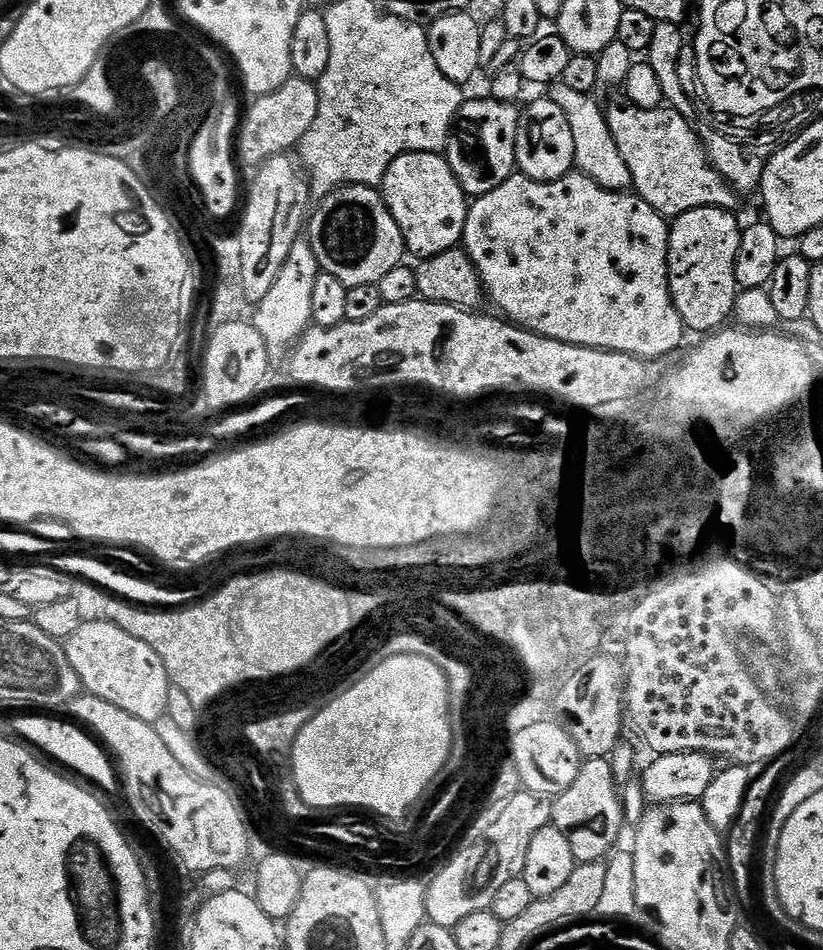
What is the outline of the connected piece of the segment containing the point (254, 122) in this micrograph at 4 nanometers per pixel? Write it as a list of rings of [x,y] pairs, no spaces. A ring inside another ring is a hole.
[[[295,74],[286,82],[282,82],[278,90],[255,97],[248,113],[244,118],[242,116],[238,124],[239,159],[244,159],[246,163],[252,164],[251,166],[259,166],[270,158],[299,149],[302,138],[306,138],[306,130],[310,130],[310,126],[314,126],[314,118],[318,118],[319,97],[317,81],[307,80]]]

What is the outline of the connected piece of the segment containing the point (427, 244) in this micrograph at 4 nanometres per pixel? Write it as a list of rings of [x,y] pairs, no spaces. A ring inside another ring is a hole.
[[[407,152],[394,158],[384,175],[382,195],[402,230],[405,249],[416,258],[437,256],[463,241],[470,200],[441,153]]]

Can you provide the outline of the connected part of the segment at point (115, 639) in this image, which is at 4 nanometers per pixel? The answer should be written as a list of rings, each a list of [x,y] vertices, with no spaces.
[[[88,618],[63,645],[66,658],[70,658],[70,666],[74,666],[74,674],[78,674],[87,695],[102,698],[110,706],[118,706],[118,710],[126,710],[126,714],[134,714],[134,718],[142,718],[151,725],[167,713],[170,681],[166,666],[134,634],[126,634],[126,630],[105,620]]]

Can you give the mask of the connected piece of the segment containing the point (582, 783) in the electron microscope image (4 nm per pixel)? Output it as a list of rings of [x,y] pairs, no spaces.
[[[593,756],[581,763],[578,778],[574,778],[574,783],[565,792],[553,799],[552,825],[570,838],[577,864],[603,861],[621,843],[620,831],[626,828],[624,801],[618,791],[611,759]]]

